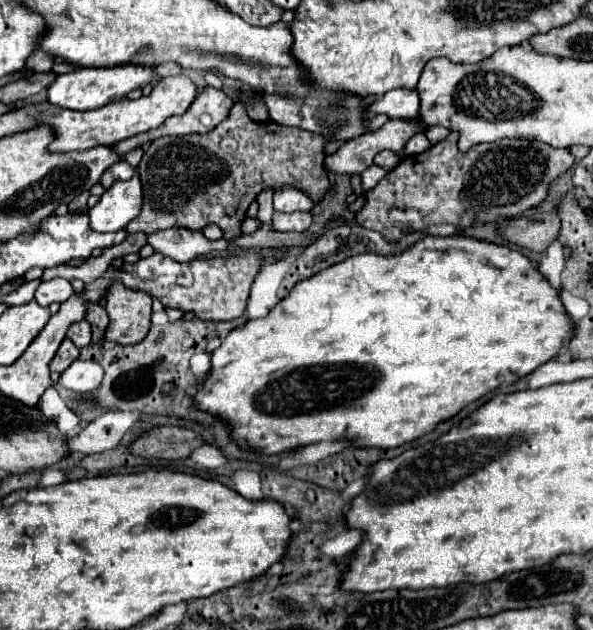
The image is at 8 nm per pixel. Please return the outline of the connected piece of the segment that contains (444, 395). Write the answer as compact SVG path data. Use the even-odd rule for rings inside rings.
M426 236L398 256L358 254L326 270L320 270L318 274L298 282L298 286L294 286L292 292L282 298L268 316L248 320L242 328L230 330L226 338L218 338L216 348L210 352L210 372L192 396L192 406L228 422L234 442L240 444L244 440L250 448L262 454L282 454L292 448L302 448L322 440L346 440L354 448L396 448L428 434L436 424L452 418L486 392L492 392L502 384L512 384L536 370L540 364L552 360L560 352L562 342L570 338L570 326L572 320L564 310L560 292L554 290L550 282L520 252L476 238Z

